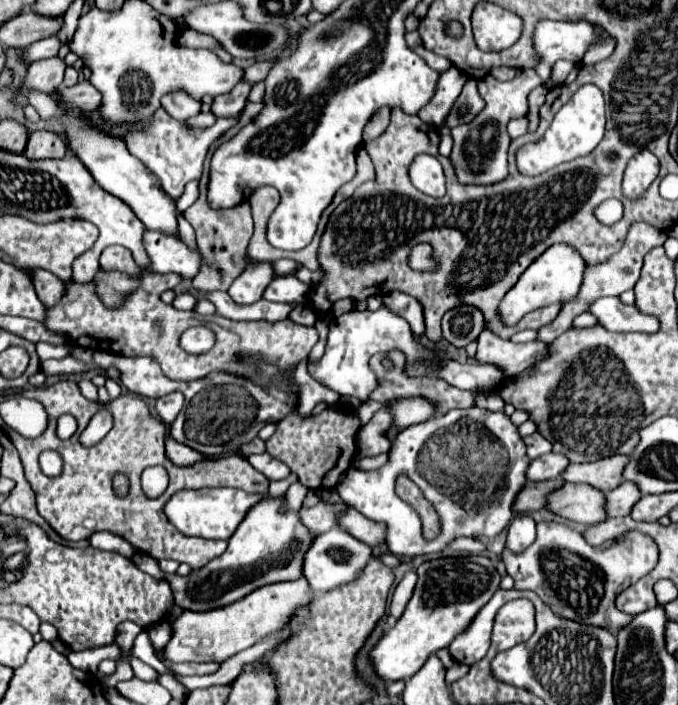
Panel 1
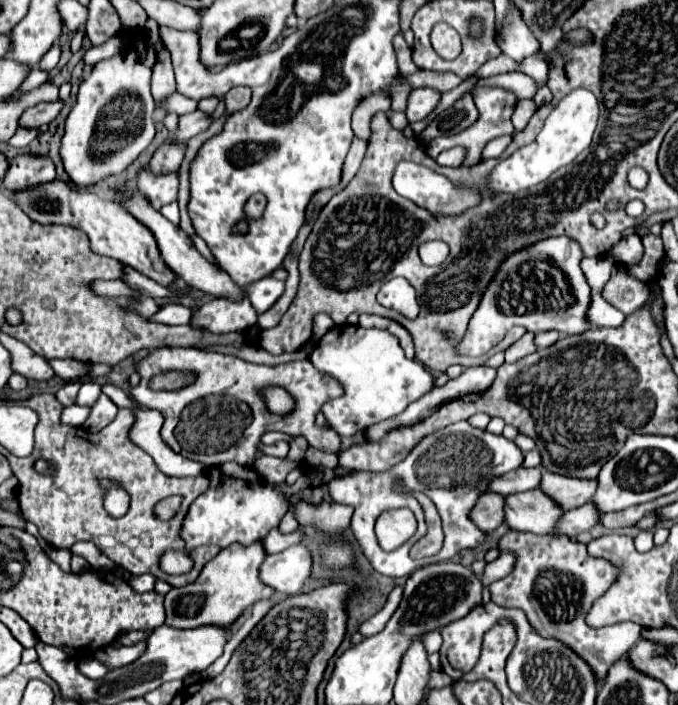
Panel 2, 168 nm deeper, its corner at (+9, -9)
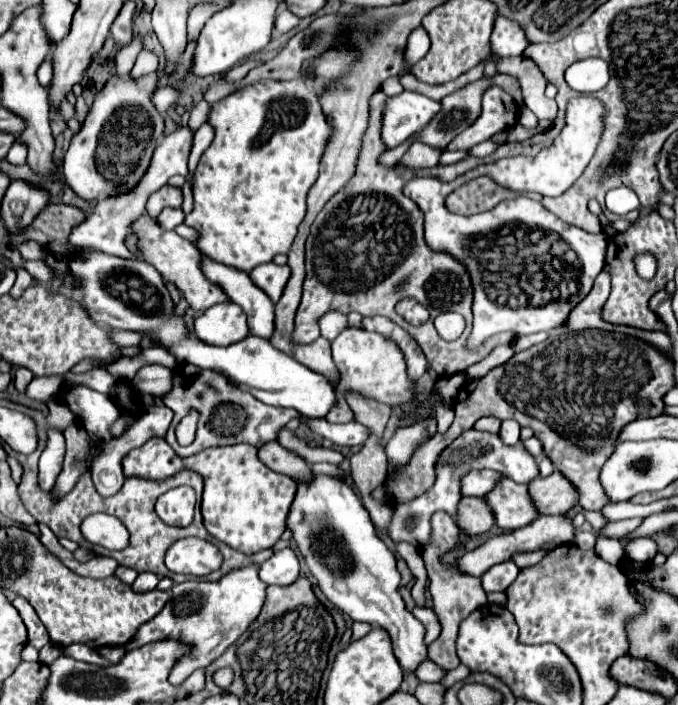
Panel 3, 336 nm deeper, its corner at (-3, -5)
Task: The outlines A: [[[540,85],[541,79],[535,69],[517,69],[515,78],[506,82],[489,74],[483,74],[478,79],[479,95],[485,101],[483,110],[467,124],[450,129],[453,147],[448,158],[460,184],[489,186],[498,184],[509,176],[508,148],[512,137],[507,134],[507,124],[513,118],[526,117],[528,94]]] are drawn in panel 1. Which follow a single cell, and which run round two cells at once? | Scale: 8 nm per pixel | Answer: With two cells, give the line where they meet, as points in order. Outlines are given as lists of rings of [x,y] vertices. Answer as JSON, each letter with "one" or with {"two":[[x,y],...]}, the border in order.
{"A":"one"}

